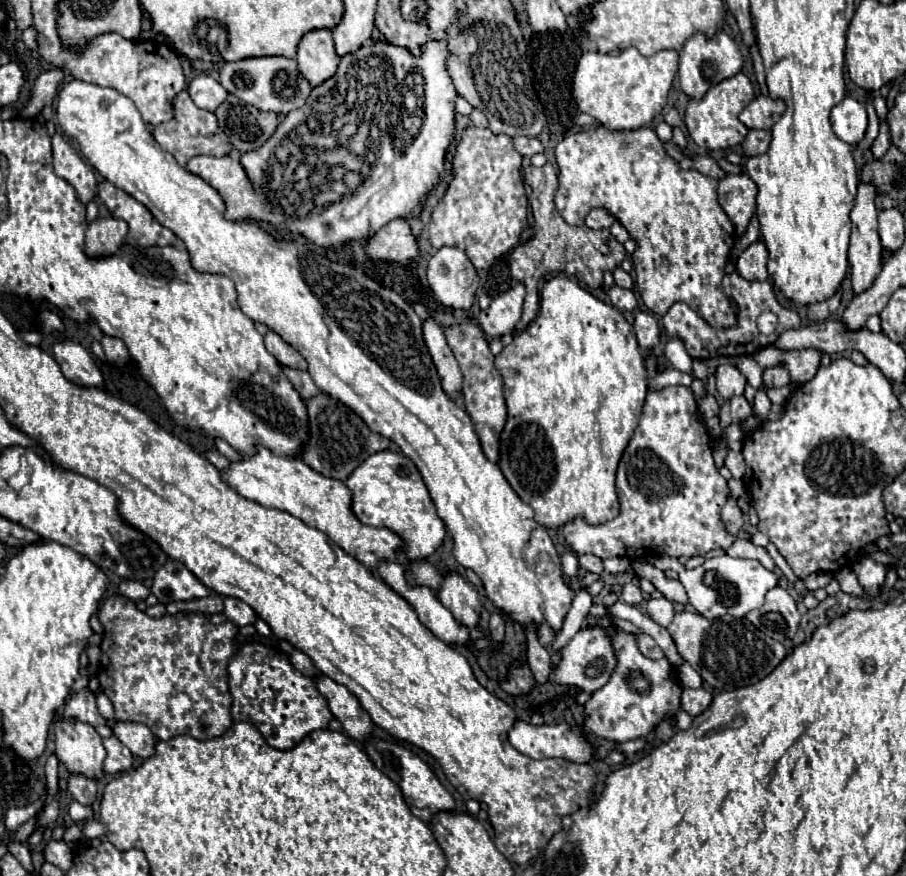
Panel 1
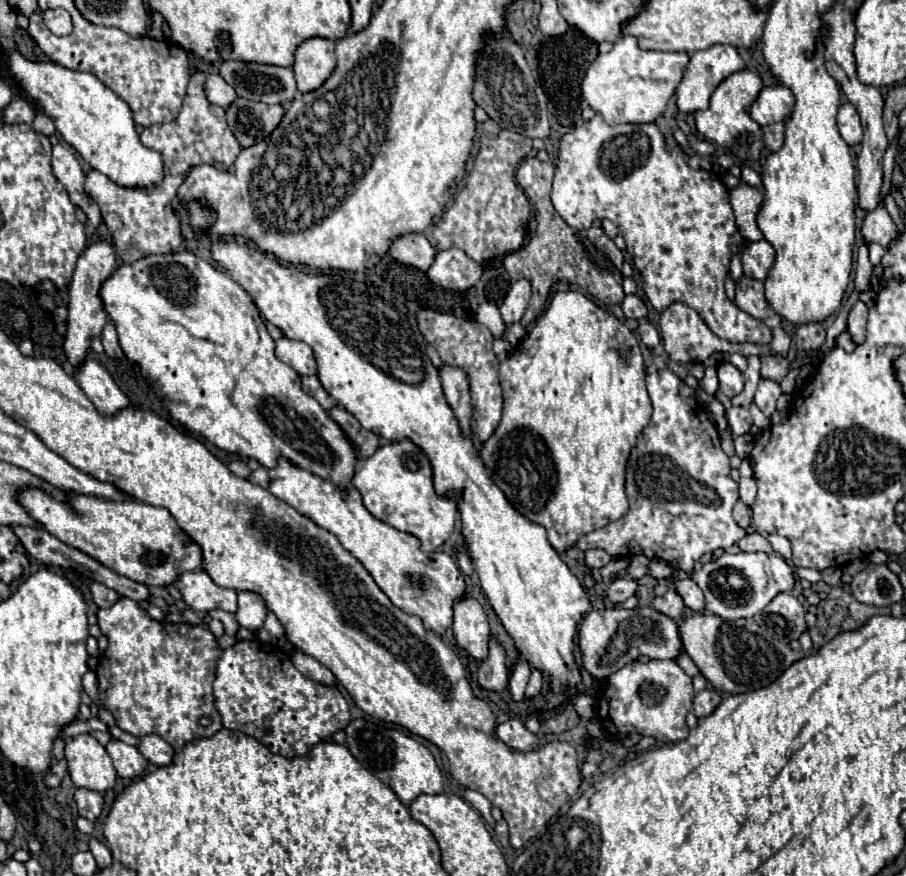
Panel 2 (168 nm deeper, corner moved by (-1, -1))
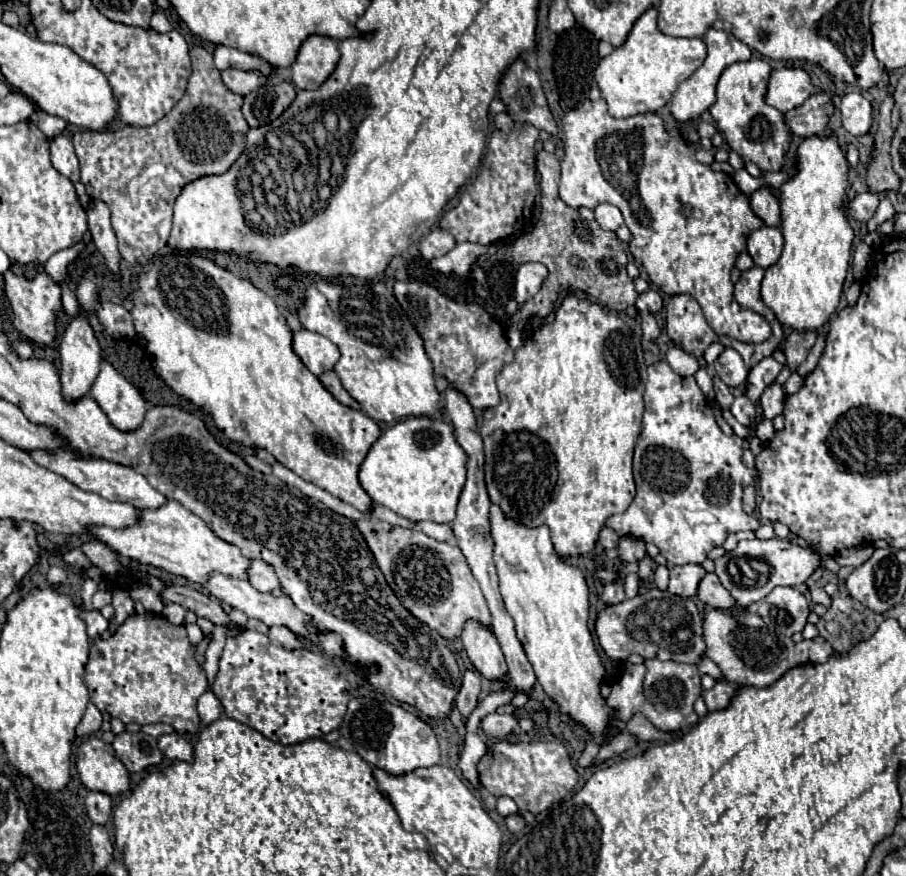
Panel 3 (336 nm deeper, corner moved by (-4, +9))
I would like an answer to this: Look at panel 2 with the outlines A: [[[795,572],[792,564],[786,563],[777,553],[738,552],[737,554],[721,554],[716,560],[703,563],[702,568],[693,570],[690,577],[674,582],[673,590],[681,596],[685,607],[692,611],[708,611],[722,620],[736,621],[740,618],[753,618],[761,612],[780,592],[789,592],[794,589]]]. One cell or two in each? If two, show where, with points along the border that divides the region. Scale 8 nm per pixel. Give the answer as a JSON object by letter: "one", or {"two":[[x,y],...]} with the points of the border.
{"A":{"two":[[689,578],[698,586],[702,593],[705,610]]}}

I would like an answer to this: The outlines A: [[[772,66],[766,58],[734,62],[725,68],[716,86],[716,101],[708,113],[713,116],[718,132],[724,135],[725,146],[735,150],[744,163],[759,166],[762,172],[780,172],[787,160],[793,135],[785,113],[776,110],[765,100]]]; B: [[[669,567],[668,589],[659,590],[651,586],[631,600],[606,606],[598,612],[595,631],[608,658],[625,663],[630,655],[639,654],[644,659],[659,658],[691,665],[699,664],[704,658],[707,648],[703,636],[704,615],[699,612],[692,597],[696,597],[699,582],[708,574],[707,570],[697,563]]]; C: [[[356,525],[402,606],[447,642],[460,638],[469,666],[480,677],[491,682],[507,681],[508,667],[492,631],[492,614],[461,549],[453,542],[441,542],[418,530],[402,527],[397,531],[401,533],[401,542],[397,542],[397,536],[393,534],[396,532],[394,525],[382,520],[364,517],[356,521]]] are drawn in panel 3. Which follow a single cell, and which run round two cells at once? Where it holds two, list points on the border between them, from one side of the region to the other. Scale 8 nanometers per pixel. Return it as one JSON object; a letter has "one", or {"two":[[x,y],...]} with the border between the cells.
{"A":"one","B":{"two":[[667,591],[679,595],[691,599]]},"C":{"two":[[491,629],[475,619],[471,619],[464,625],[460,637]]}}

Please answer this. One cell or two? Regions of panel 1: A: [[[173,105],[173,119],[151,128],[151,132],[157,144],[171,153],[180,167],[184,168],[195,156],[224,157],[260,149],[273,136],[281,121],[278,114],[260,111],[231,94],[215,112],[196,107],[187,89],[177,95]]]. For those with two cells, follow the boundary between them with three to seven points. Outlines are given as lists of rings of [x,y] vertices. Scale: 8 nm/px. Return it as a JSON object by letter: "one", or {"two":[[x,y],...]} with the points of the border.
{"A":{"two":[[215,112],[218,127],[230,141],[235,152]]}}

